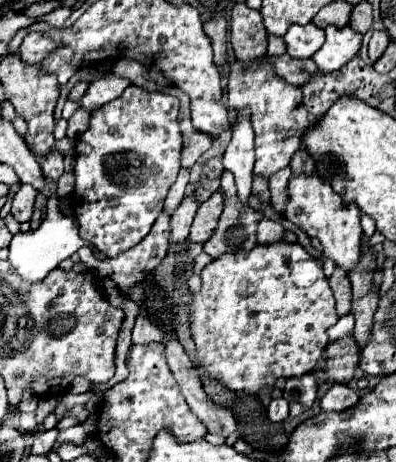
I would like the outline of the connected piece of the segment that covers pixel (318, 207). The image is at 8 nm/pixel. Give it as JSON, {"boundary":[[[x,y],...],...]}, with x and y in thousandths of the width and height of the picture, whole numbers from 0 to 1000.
{"boundary":[[[742,381],[727,394],[732,442],[722,450],[722,472],[763,494],[783,515],[803,515],[813,528],[813,545],[833,558],[854,580],[889,584],[904,576],[904,558],[914,554],[919,502],[909,494],[909,455],[884,442],[864,446],[864,429],[843,420],[838,403],[823,398],[808,381]]]}

